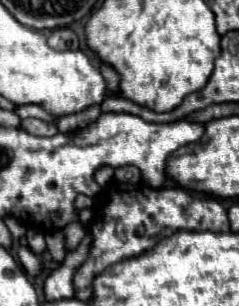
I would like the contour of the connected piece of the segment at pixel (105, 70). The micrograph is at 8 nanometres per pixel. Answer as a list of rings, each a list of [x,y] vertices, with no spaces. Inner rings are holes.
[[[101,65],[101,75],[105,77],[105,81],[107,81],[107,87],[113,91],[113,93],[117,93],[117,85],[119,85],[119,75],[109,67],[109,65]]]

